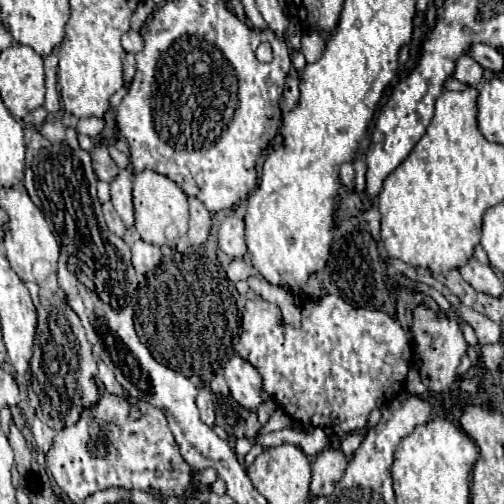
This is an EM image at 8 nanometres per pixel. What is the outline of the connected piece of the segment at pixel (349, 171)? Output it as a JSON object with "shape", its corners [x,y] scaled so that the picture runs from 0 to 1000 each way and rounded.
{"shape":[[[694,321],[675,329],[675,357],[679,357],[679,365],[683,365],[687,377],[702,373],[702,333],[698,333]]]}

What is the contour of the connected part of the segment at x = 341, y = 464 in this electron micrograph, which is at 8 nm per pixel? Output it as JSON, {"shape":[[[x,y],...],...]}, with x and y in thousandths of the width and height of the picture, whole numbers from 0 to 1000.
{"shape":[[[663,889],[639,893],[627,905],[627,917],[619,921],[619,960],[615,980],[619,984],[655,984],[663,960],[683,944],[683,933],[690,925],[690,909]]]}

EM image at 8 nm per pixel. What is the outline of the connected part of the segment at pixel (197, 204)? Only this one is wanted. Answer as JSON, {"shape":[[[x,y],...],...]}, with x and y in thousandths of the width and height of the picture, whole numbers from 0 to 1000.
{"shape":[[[377,389],[373,405],[377,405],[377,456],[373,456],[373,472],[377,472],[381,484],[405,484],[413,464],[417,464],[421,425],[405,413],[405,405],[389,389]]]}

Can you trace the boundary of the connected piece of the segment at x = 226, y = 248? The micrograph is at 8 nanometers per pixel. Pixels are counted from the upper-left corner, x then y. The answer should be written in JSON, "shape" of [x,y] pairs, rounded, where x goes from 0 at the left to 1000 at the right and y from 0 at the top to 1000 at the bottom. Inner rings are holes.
{"shape":[[[452,429],[433,456],[433,484],[437,496],[448,500],[456,512],[484,512],[492,492],[484,476],[484,437],[468,429]]]}

